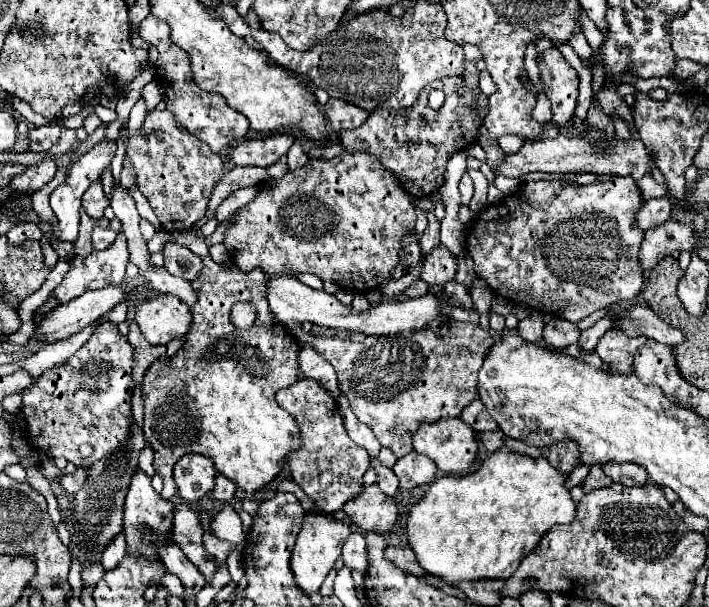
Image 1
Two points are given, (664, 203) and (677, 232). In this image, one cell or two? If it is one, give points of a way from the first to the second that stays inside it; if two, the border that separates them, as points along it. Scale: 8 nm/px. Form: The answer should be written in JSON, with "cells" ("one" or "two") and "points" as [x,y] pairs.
{"cells":"two","points":[[644,231],[649,230],[654,226],[659,226],[660,224],[662,224],[662,222],[665,222],[666,220],[669,220],[673,217]]}

